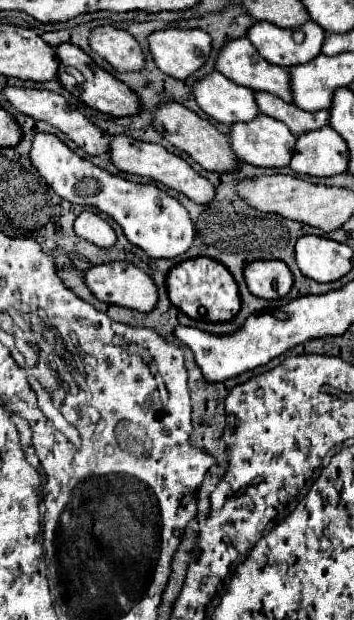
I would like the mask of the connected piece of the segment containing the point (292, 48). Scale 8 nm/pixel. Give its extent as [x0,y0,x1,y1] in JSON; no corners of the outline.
[247,21,327,67]

